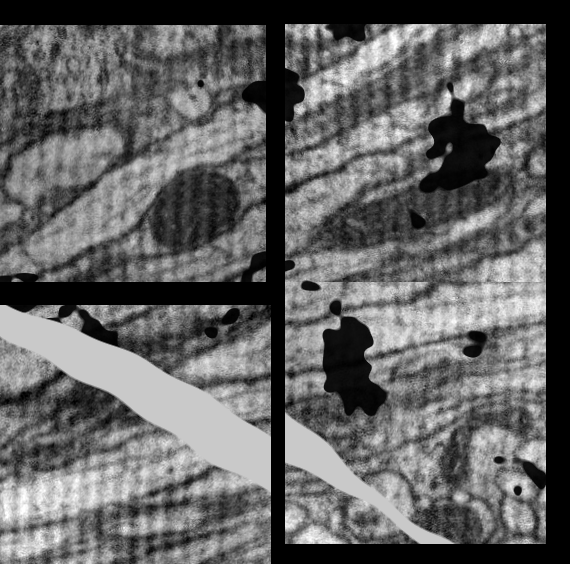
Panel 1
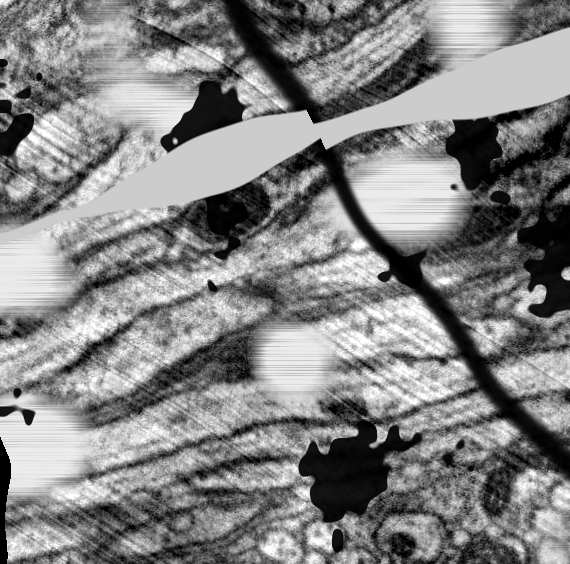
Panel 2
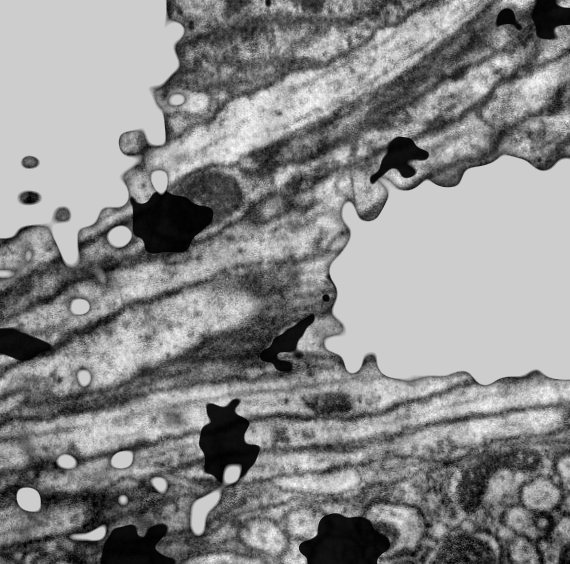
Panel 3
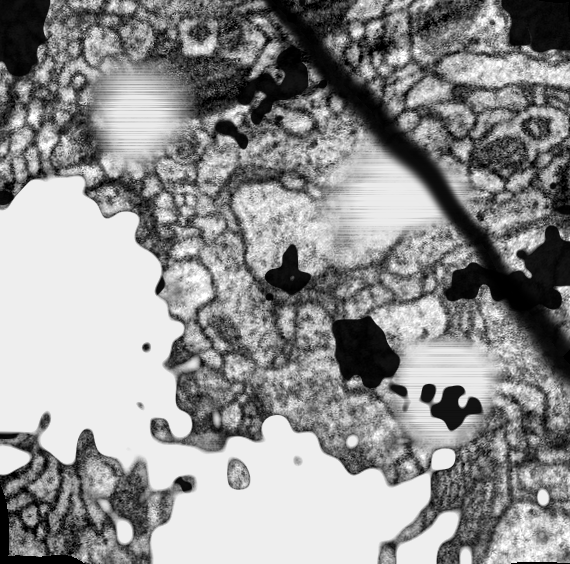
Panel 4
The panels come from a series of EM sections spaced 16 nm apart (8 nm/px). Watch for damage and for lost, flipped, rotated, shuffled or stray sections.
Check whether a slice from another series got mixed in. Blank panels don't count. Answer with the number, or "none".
4

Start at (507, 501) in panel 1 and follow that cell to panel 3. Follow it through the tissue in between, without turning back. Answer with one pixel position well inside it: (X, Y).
(524, 555)

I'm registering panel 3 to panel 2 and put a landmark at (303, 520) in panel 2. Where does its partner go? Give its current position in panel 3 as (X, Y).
(287, 509)

